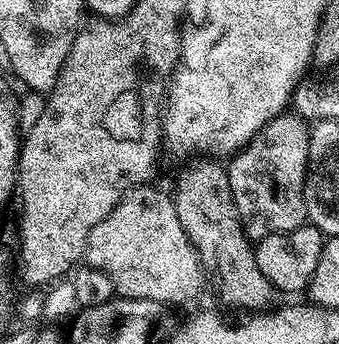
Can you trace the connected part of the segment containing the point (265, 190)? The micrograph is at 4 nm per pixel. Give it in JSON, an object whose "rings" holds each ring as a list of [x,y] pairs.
{"rings":[[[284,113],[266,123],[226,164],[229,189],[248,239],[258,241],[273,233],[292,231],[308,222],[303,190],[310,136],[308,120],[294,113]]]}

